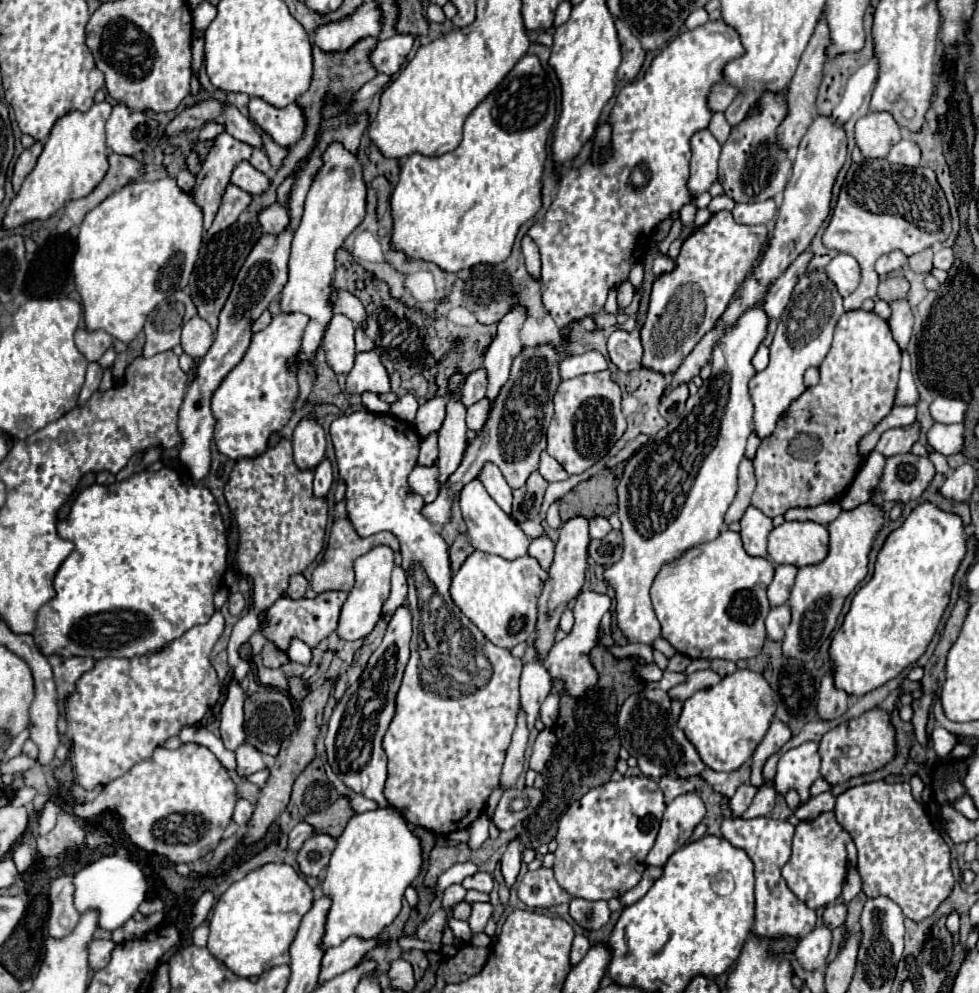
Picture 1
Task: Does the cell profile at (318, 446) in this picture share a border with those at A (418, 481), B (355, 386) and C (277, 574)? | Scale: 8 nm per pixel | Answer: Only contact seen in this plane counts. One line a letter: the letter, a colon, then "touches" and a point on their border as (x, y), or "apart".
A: apart
B: apart
C: touches (294, 462)

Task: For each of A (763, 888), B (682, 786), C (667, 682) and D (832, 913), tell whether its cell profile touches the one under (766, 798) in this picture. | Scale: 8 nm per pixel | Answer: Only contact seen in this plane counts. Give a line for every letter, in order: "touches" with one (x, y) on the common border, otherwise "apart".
A: touches (754, 818)
B: apart
C: apart
D: apart

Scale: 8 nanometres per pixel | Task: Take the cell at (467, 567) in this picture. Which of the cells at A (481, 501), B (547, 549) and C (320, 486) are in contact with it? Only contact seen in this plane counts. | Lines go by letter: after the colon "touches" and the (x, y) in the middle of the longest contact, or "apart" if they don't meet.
A: touches (500, 556)
B: touches (537, 562)
C: apart

